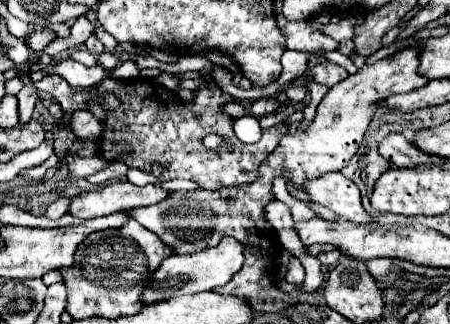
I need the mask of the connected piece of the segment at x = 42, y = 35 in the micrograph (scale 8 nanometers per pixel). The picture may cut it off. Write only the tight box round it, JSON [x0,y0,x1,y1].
[27,30,55,52]

